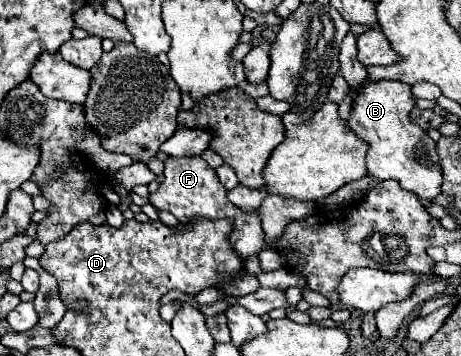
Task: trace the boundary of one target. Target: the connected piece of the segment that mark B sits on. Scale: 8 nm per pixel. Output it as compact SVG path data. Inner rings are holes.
M368 80L358 88L352 96L352 110L348 124L350 128L370 144L368 156L366 156L366 166L368 174L376 176L378 180L396 180L400 182L402 188L418 194L422 200L434 200L438 196L438 184L442 184L442 168L440 168L440 158L436 152L436 142L428 136L424 128L420 128L412 118L410 110L416 106L416 98L412 94L412 86L404 82L394 82L394 80Z

